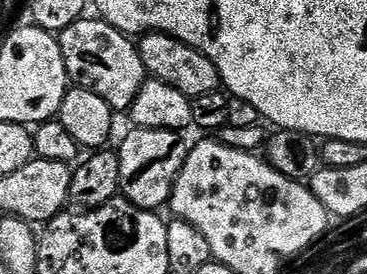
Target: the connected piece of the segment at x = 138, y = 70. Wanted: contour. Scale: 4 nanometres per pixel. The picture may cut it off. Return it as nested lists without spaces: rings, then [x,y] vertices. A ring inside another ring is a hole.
[[[84,17],[69,25],[58,36],[65,57],[68,76],[78,86],[89,89],[101,97],[116,113],[130,112],[133,101],[149,76],[139,56],[139,48],[134,38],[109,25],[103,18]]]

